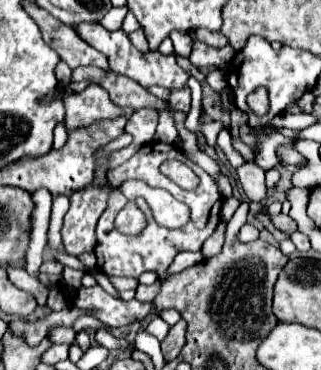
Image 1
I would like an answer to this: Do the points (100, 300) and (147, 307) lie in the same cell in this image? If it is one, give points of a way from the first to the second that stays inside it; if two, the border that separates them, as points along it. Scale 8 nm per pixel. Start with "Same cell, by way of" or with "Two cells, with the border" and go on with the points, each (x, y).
Same cell, by way of (121, 306), (130, 313)

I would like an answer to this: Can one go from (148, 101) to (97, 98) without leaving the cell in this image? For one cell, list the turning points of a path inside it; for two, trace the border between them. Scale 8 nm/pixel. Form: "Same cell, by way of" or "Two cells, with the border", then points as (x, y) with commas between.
Two cells, with the border (91, 85), (97, 84), (98, 86), (101, 86), (109, 94), (109, 99), (116, 106), (119, 106), (121, 109), (132, 109), (135, 111)

